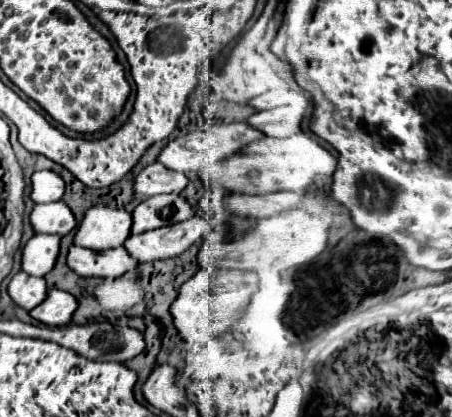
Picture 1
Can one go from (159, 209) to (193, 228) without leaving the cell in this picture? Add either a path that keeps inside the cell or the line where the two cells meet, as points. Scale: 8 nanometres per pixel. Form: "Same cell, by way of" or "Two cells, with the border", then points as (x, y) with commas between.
Two cells, with the border (130, 235), (142, 234), (149, 230), (162, 228), (163, 226), (171, 226), (171, 224), (184, 222), (193, 216)

